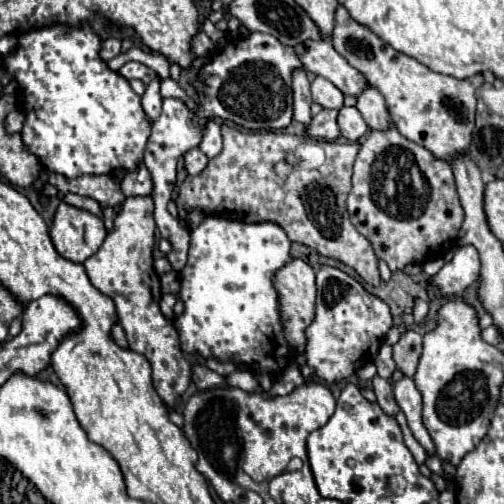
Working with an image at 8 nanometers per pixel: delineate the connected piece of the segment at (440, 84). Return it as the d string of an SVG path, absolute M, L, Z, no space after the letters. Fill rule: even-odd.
M338 6L336 10L336 26L330 40L336 52L342 54L354 68L358 68L366 76L372 86L380 90L386 108L402 136L428 148L436 158L446 162L468 150L474 134L474 92L484 84L484 76L458 80L454 76L432 72L418 60L394 50L366 26L352 20L344 6Z

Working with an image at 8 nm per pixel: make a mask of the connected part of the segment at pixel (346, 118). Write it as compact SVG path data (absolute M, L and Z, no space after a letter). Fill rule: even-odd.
M342 106L338 110L338 126L340 126L340 134L350 142L358 142L368 132L364 118L354 106Z

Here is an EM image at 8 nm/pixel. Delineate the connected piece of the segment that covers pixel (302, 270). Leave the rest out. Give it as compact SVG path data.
M298 258L288 260L284 268L276 270L274 288L278 292L278 308L280 308L280 322L284 324L284 336L292 348L302 348L306 344L304 328L314 320L314 300L316 300L316 282L314 270Z

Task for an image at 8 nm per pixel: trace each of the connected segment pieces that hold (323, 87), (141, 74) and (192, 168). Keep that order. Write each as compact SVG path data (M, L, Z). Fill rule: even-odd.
M316 76L312 82L312 100L316 104L320 104L322 108L336 108L338 110L342 106L344 96L332 82L328 82L322 76Z
M126 62L118 72L120 72L126 80L130 80L130 78L142 80L142 78L144 78L144 82L146 82L146 66L140 64L140 62Z
M192 148L192 150L188 150L184 154L184 166L186 166L190 176L200 174L206 168L206 164L208 164L208 158L206 158L206 154L200 148Z

